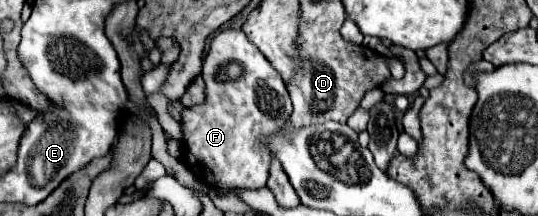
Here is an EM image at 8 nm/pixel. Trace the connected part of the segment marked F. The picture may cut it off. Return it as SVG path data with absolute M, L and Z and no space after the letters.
M222 30L204 58L206 104L182 110L184 162L196 174L210 174L218 184L244 190L264 188L270 176L270 156L256 146L260 134L270 134L290 118L292 104L280 74L242 30Z

